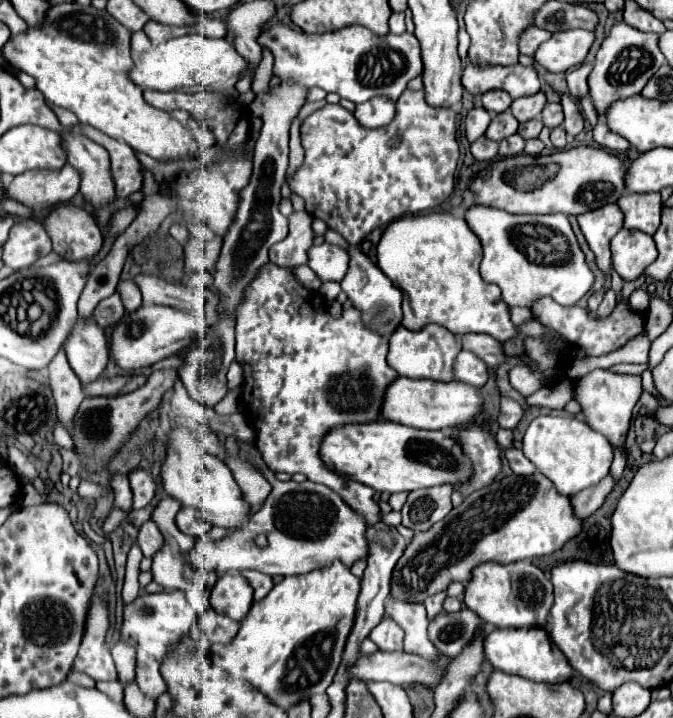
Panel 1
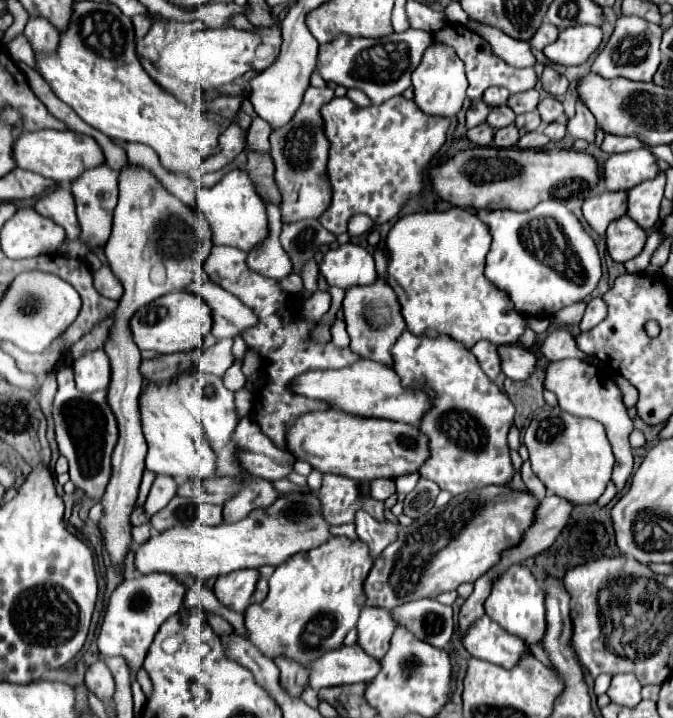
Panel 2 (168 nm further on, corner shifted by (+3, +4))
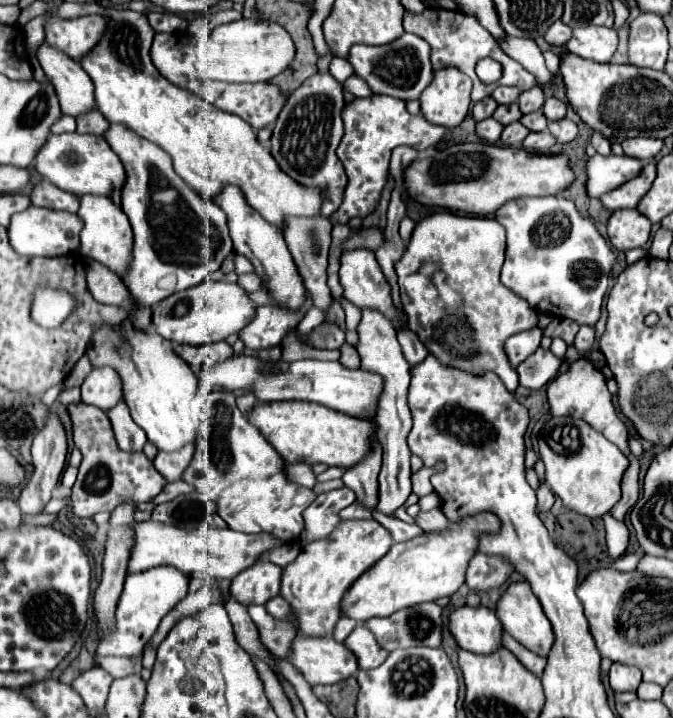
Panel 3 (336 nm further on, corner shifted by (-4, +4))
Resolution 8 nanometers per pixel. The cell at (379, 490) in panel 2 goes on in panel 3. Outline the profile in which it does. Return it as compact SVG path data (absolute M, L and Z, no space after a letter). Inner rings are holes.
M373 308L361 310L361 322L357 326L359 344L357 352L361 356L361 368L369 372L379 372L385 380L383 396L379 398L379 416L375 418L379 424L379 442L383 448L383 466L379 474L379 504L377 510L393 514L399 506L405 504L411 494L411 468L409 468L409 446L407 436L411 432L411 410L407 406L407 388L409 388L409 366L403 358L401 344L397 340L397 332L391 320Z

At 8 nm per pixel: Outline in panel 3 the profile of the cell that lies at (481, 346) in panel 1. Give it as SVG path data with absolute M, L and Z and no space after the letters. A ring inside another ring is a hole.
M537 348L529 358L525 358L517 366L519 384L525 388L531 388L531 390L539 390L551 378L555 378L559 366L561 366L561 360L551 350Z

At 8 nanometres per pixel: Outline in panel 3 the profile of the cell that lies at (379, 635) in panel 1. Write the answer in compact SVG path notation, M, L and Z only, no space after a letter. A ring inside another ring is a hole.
M359 624L345 640L345 644L351 648L351 652L355 652L355 656L359 656L359 666L363 670L377 668L389 656L389 652L377 644L373 632L365 624Z

